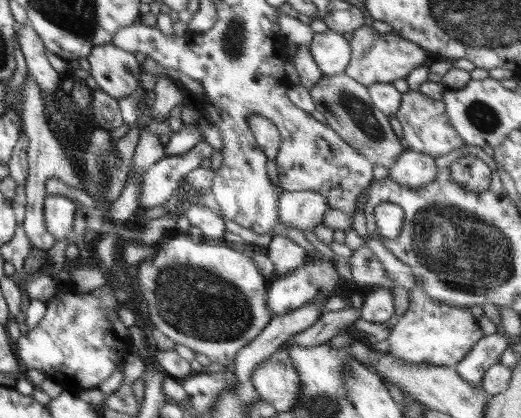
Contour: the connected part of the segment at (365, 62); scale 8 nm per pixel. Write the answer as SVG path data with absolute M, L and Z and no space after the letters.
M369 22L359 27L353 32L353 39L349 41L351 49L351 58L345 75L350 79L361 83L361 85L369 86L375 83L392 83L395 80L406 78L417 66L429 64L427 60L427 51L417 47L411 41L407 42L401 39L395 33L379 33L375 31Z

